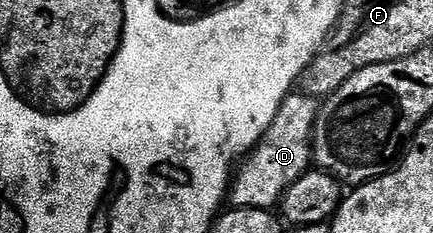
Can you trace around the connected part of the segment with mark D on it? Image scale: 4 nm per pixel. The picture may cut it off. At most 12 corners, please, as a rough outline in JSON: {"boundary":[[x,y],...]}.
{"boundary":[[291,92],[231,179],[273,210],[313,162],[318,99]]}

